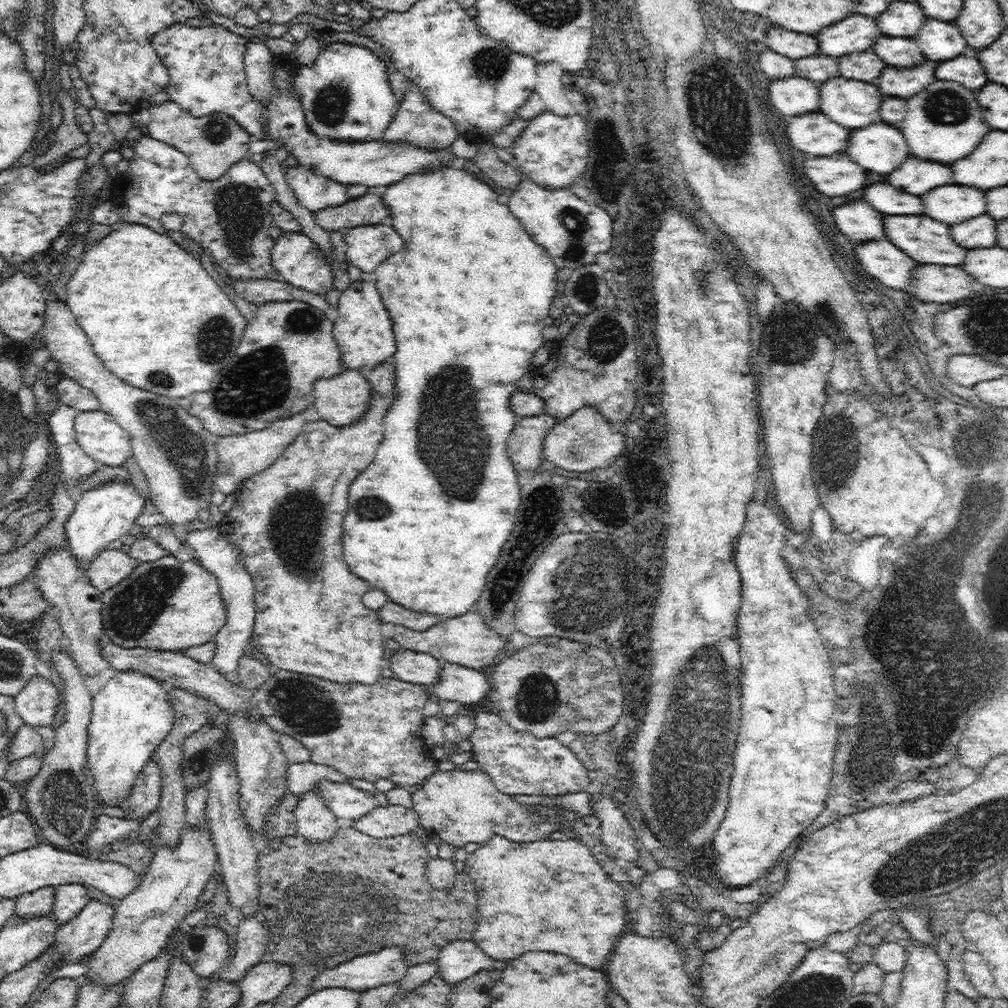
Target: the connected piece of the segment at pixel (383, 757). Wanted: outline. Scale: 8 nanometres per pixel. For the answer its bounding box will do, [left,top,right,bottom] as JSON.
[252,669,439,785]

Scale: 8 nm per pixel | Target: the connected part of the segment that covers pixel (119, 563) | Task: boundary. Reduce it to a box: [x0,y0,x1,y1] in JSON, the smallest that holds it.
[86,549,138,591]

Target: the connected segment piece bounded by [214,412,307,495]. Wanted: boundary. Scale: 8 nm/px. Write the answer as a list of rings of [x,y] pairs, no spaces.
[[[299,412],[291,417],[276,420],[264,430],[220,437],[216,442],[216,452],[218,462],[226,472],[217,474],[214,488],[225,495],[233,493],[244,479],[268,468],[285,451],[285,448],[292,444],[296,436],[300,436],[306,423],[304,413]]]

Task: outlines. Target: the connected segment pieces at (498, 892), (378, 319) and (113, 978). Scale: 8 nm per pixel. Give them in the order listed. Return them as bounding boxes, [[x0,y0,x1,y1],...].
[[465,835,627,970],[333,281,396,369],[85,825,217,987]]

